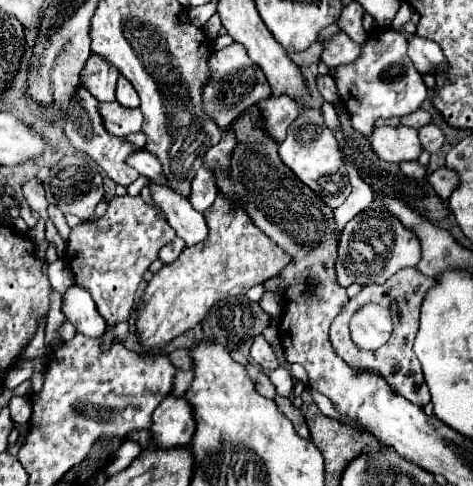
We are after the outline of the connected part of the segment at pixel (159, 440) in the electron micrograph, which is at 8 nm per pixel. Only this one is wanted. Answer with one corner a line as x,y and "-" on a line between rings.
168,394
164,402
160,402
154,418
152,418
152,434
156,448
176,448
192,442
196,432
196,418
192,404
180,396

